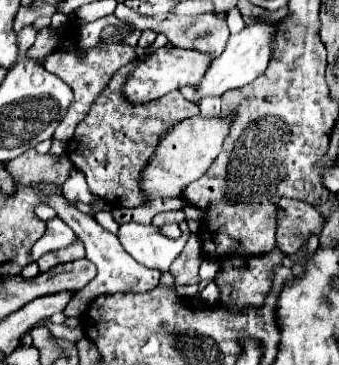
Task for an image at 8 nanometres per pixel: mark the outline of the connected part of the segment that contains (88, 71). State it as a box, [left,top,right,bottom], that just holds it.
[43,41,137,141]

